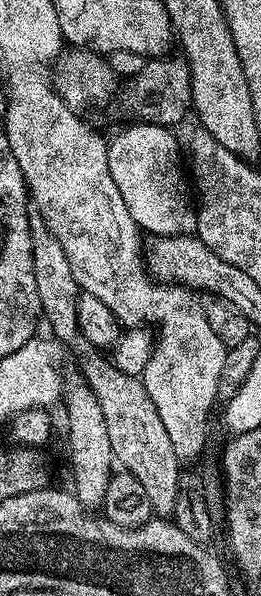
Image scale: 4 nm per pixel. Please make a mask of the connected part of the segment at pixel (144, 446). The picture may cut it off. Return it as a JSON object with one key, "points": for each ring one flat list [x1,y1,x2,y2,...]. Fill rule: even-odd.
{"points":[[31,215,30,233,32,262,42,303,42,316,45,323,47,320,51,330,54,331,51,332,53,339,67,349,74,348,75,354,83,358,80,372,96,394,96,402,100,402,100,411,104,414,104,423,108,425,108,442,112,442,115,461,143,484,151,509,159,517,173,517,176,498,180,491,180,483,178,484,180,461,176,458,176,450,172,450,172,442,164,430,164,422,160,422,160,414,156,414,152,398,148,398,148,390,144,390,139,377,124,374,124,370,117,368,109,359,104,360,103,353,95,350,88,338,80,335,78,332,80,289,74,281,72,266,68,266,68,254,64,254,64,246,60,246,56,234,48,230,42,216]]}

